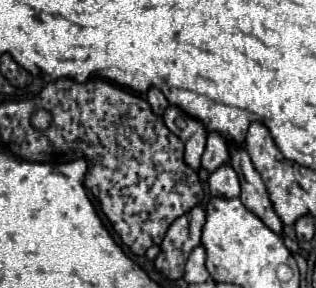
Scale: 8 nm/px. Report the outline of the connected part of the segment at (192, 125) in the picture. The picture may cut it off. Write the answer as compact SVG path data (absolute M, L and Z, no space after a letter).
M170 105L164 111L164 123L166 127L176 133L182 143L186 145L186 153L184 153L184 161L194 169L200 171L200 157L204 153L204 145L206 145L206 127L202 125L202 121L186 115L182 109Z

